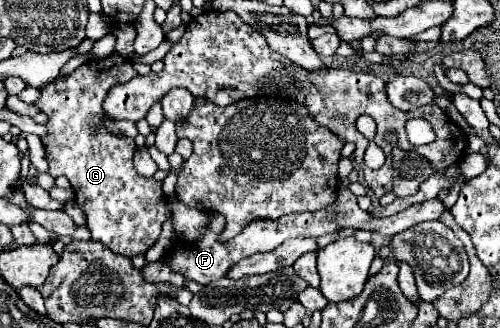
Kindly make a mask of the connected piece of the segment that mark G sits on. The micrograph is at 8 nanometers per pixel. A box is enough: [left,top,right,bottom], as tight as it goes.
[38,55,172,257]

